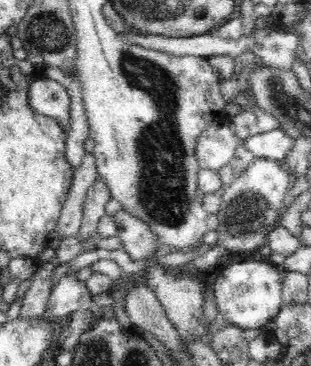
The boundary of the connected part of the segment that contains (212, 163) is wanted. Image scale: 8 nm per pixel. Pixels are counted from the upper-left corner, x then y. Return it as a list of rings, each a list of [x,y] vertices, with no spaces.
[[[228,123],[216,124],[205,129],[198,138],[195,147],[200,170],[205,169],[220,173],[220,169],[235,157],[235,152],[241,143],[241,141],[237,141],[234,130]]]

